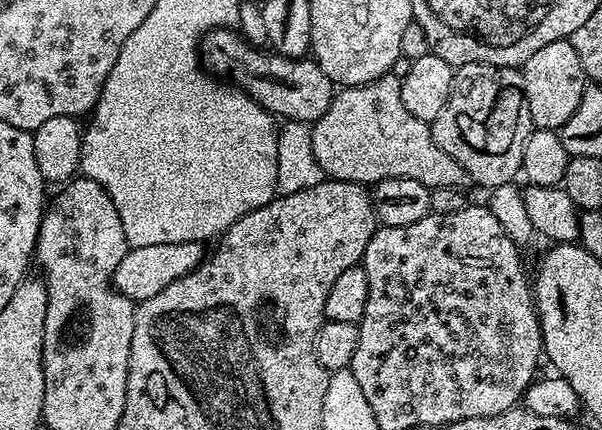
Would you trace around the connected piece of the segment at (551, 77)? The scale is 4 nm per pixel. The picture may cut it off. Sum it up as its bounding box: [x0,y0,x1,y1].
[522,39,586,130]

